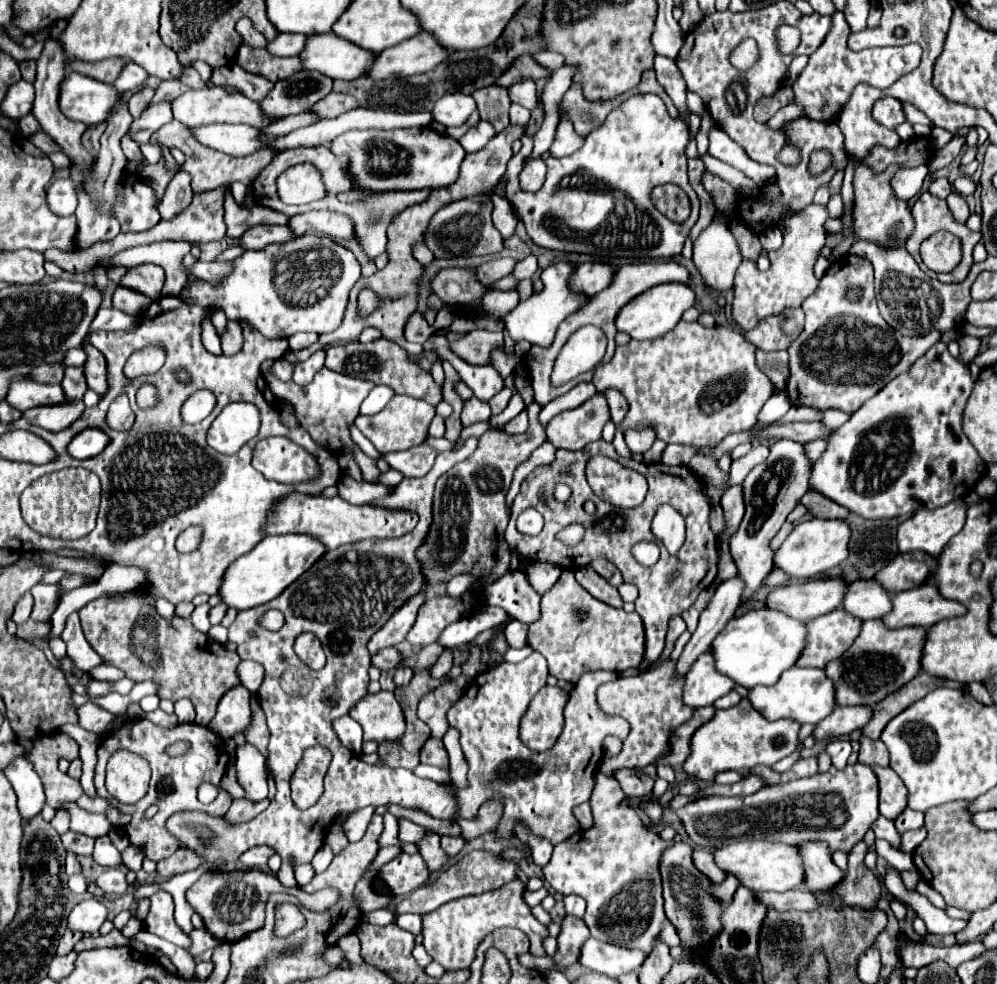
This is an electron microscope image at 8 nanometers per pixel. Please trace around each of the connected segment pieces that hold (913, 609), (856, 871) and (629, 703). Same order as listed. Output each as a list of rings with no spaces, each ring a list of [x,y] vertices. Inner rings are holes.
[[[923,583],[915,589],[901,591],[891,597],[893,611],[883,617],[883,623],[889,629],[899,629],[907,625],[931,627],[943,619],[959,617],[967,609],[959,601],[945,599],[935,583]]]
[[[859,841],[855,849],[849,853],[849,873],[845,879],[833,889],[831,897],[841,899],[849,907],[861,907],[869,909],[875,907],[879,897],[881,897],[881,883],[865,867],[865,855],[867,855],[867,845]]]
[[[663,659],[657,667],[651,667],[639,675],[621,675],[613,683],[603,683],[597,689],[597,703],[599,709],[611,715],[625,717],[631,725],[629,737],[623,741],[621,753],[614,757],[604,756],[599,771],[607,776],[613,776],[619,769],[643,769],[647,765],[653,765],[667,753],[667,741],[675,729],[691,719],[691,709],[689,705],[683,705],[683,677],[677,675],[677,661]]]

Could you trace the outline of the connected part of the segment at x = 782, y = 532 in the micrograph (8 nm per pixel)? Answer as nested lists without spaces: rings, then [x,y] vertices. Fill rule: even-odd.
[[[785,521],[785,525],[779,529],[779,533],[773,537],[773,541],[771,541],[771,549],[775,551],[775,549],[779,549],[781,547],[781,543],[787,539],[787,535],[793,531],[793,523],[789,523],[789,521]]]

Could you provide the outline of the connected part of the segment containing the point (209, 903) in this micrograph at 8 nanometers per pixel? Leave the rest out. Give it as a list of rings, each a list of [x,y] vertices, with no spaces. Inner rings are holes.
[[[237,869],[237,871],[217,871],[217,873],[205,873],[201,875],[189,889],[187,889],[187,901],[193,907],[195,913],[199,913],[203,917],[205,929],[217,929],[221,925],[229,925],[229,929],[233,929],[231,923],[249,923],[249,925],[241,925],[241,933],[213,933],[209,931],[215,939],[219,939],[221,943],[235,943],[239,939],[243,939],[245,935],[257,931],[263,927],[265,921],[265,901],[269,897],[269,893],[277,893],[277,891],[285,891],[291,893],[293,889],[287,889],[285,885],[279,883],[279,879],[269,873],[269,871],[261,871],[261,869]],[[247,899],[249,899],[249,921],[247,921]]]

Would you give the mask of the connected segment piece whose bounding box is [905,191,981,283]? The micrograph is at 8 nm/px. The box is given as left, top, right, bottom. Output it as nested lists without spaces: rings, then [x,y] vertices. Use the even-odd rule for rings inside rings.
[[[923,191],[923,193],[921,193],[921,197],[915,201],[915,205],[913,205],[913,219],[915,219],[915,231],[913,231],[913,235],[907,239],[905,249],[913,255],[913,259],[919,263],[919,267],[921,267],[921,269],[923,269],[929,277],[943,279],[943,283],[959,283],[959,281],[963,281],[963,277],[967,277],[967,273],[969,273],[969,269],[971,269],[971,263],[973,263],[971,253],[973,253],[975,243],[981,239],[981,233],[971,231],[967,225],[959,225],[959,223],[953,219],[953,215],[951,215],[951,211],[949,211],[947,203],[945,203],[943,199],[939,199],[939,197],[931,195],[929,191]],[[941,229],[951,231],[953,235],[957,235],[957,237],[963,241],[963,259],[961,259],[961,263],[959,263],[959,265],[957,265],[951,273],[937,273],[935,271],[931,271],[931,269],[925,267],[925,263],[923,263],[923,261],[921,261],[921,257],[919,257],[919,247],[921,247],[921,243],[923,243],[927,237],[931,237],[933,233],[941,231]]]

